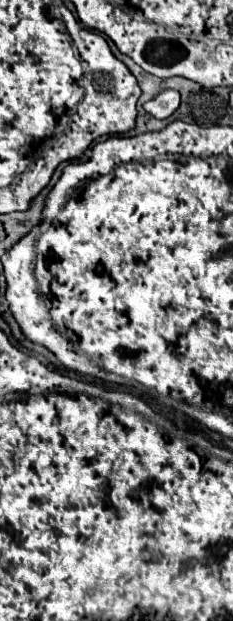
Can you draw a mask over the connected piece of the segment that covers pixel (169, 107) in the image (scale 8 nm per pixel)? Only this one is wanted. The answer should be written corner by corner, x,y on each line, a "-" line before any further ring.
166,89
166,91
162,91
158,97
150,99
148,103
144,103
144,109
146,109
152,117
156,117
156,119
166,119
166,117
170,117
170,115
178,109
178,105
180,105
180,95
178,95
178,91

